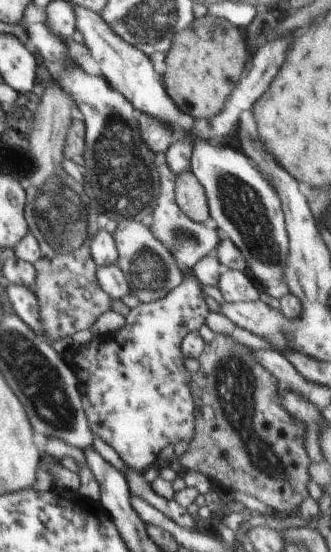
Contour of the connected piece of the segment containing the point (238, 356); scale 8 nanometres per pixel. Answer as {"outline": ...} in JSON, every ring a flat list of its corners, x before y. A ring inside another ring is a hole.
{"outline":[[216,334,211,342,207,343,203,353,197,358,199,371,191,375,191,383,188,385,192,390,192,396,196,404,194,414,194,437,192,438,189,450,181,456,180,462,184,470,193,470,197,474,205,475,209,478,209,482,217,491,243,491,247,495,265,503,265,506,273,507,273,511,281,516,289,516,296,514,301,502,309,497,306,488,310,481,310,459,305,447,306,428,281,405,280,392,278,391,278,381,272,376,258,361,255,359,254,352,247,346,239,344,233,338,225,336,225,334]]}

